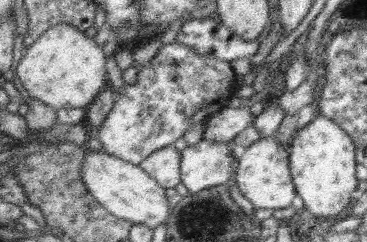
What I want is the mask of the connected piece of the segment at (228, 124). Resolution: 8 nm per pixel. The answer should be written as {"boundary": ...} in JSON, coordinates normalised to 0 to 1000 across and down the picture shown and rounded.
{"boundary":[[[613,442],[569,488],[550,574],[591,587],[635,587],[640,562],[698,504],[698,483],[678,446]]]}

